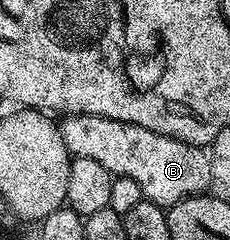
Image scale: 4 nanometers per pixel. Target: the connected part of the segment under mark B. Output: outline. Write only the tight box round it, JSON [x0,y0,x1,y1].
[59,114,211,208]

